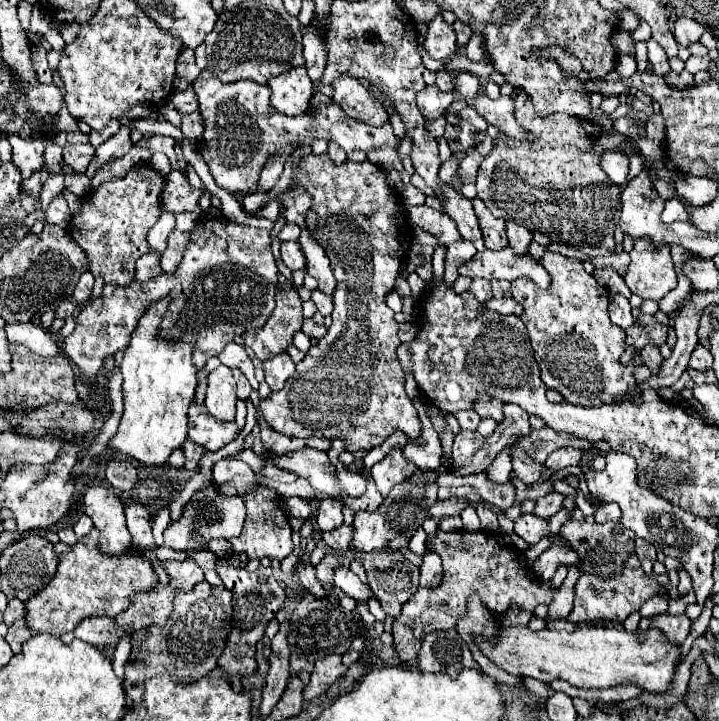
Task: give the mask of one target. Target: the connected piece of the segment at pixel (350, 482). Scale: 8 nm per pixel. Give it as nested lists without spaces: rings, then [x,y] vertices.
[[[340,469],[338,471],[338,481],[340,487],[344,489],[346,495],[350,497],[360,497],[366,491],[366,477],[360,471],[350,471],[350,469]]]

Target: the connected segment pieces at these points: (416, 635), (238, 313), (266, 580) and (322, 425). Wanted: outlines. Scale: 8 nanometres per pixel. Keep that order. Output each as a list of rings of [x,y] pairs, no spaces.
[[[436,529],[434,537],[428,537],[426,545],[430,551],[438,553],[444,567],[444,579],[436,589],[418,589],[408,603],[404,603],[400,615],[394,619],[392,637],[394,651],[400,661],[414,661],[416,651],[420,649],[420,639],[426,633],[448,629],[456,625],[456,619],[466,613],[466,599],[470,593],[478,593],[484,605],[492,613],[504,613],[508,607],[524,607],[526,611],[534,611],[540,603],[550,603],[556,587],[544,581],[536,581],[534,573],[522,567],[520,555],[514,549],[502,547],[496,537],[488,533],[468,533],[468,531],[452,531],[444,533]]]
[[[202,217],[190,231],[190,243],[172,275],[162,273],[152,281],[132,281],[126,287],[106,283],[102,297],[90,299],[76,317],[76,329],[64,339],[62,351],[80,375],[88,383],[94,383],[104,361],[128,347],[134,325],[144,311],[156,301],[170,297],[158,335],[164,341],[192,343],[192,363],[196,369],[204,369],[206,361],[218,355],[236,335],[264,327],[274,311],[274,295],[276,263],[270,249],[270,233],[236,225],[224,217]]]
[[[220,557],[214,571],[222,579],[224,587],[232,591],[232,629],[228,633],[228,643],[224,645],[224,651],[218,659],[218,669],[228,675],[252,675],[258,667],[254,645],[264,637],[264,629],[286,601],[286,593],[272,577],[270,567],[258,567],[254,573],[250,573],[246,569],[232,567],[226,559]]]
[[[326,153],[308,155],[300,173],[296,175],[296,183],[302,185],[312,197],[314,209],[306,213],[306,227],[316,243],[326,251],[334,277],[338,279],[338,287],[334,295],[332,325],[328,327],[326,335],[320,337],[318,345],[310,347],[306,357],[296,365],[296,375],[288,379],[284,389],[272,393],[260,403],[264,419],[272,429],[290,437],[338,437],[344,441],[344,447],[350,453],[360,449],[370,451],[384,443],[384,439],[388,439],[394,431],[406,433],[408,441],[418,445],[422,423],[418,419],[418,411],[404,391],[404,371],[396,357],[396,349],[400,345],[396,335],[398,323],[392,309],[386,307],[384,301],[384,297],[394,289],[402,259],[412,245],[412,231],[406,221],[408,217],[400,207],[392,187],[388,185],[384,171],[370,161],[346,161],[344,165],[334,165]]]

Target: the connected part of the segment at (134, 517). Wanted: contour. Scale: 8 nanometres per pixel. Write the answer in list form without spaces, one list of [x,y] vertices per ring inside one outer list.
[[[130,503],[126,507],[126,521],[128,521],[128,531],[134,537],[134,543],[140,549],[154,549],[154,537],[152,537],[152,519],[148,509],[142,503]]]

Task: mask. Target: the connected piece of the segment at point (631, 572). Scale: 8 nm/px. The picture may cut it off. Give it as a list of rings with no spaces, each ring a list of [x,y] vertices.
[[[632,555],[628,559],[628,563],[624,565],[624,573],[614,577],[614,579],[600,579],[596,575],[582,575],[576,583],[576,599],[574,599],[574,613],[568,615],[568,621],[582,625],[582,623],[590,623],[590,621],[616,621],[616,623],[624,623],[624,619],[638,611],[642,607],[642,603],[646,599],[650,599],[652,595],[662,595],[666,593],[664,587],[654,579],[648,577],[642,567],[640,561],[636,559],[636,555]]]

